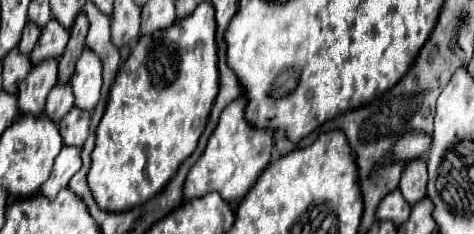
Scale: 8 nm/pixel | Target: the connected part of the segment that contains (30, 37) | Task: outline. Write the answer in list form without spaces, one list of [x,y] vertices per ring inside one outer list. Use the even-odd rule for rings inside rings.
[[[29,21],[29,23],[25,25],[25,29],[23,29],[23,35],[21,35],[21,41],[19,41],[17,49],[19,49],[21,53],[29,55],[29,53],[31,53],[31,49],[33,49],[33,45],[37,43],[39,35],[41,35],[41,27],[37,27],[35,23],[31,23],[31,21]]]

